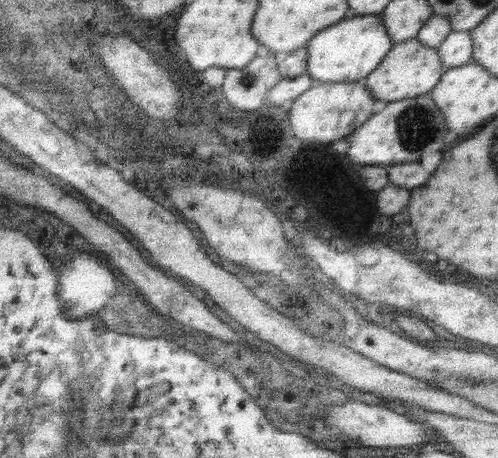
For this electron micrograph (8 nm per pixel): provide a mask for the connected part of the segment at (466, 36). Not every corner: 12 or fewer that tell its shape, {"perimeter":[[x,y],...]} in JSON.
{"perimeter":[[452,31],[437,48],[445,70],[472,62],[469,31]]}

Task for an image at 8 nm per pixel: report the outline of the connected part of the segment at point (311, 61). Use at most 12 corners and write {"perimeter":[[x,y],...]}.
{"perimeter":[[349,15],[308,42],[316,83],[365,79],[390,52],[380,15]]}

